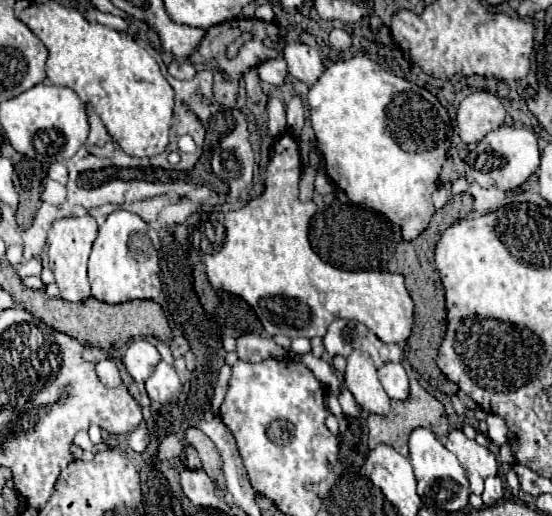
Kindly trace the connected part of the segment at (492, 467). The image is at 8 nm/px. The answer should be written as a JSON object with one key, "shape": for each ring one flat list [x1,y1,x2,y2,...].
{"shape":[[460,429,448,433,446,449,450,449,466,469,472,493,482,495,484,479,494,477,498,473,498,461,494,453,488,447,478,445,474,439,468,439]]}

